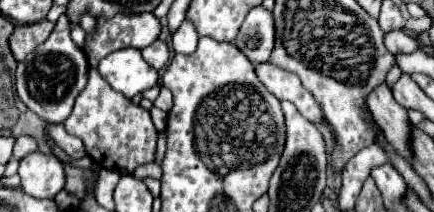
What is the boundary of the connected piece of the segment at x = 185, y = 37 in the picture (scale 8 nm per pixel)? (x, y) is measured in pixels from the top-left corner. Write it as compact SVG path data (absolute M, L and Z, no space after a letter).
M183 21L181 27L177 29L177 33L173 35L171 45L173 45L175 53L185 53L185 55L189 55L189 53L195 51L197 39L199 39L199 35L195 33L195 27L191 27L189 21Z

